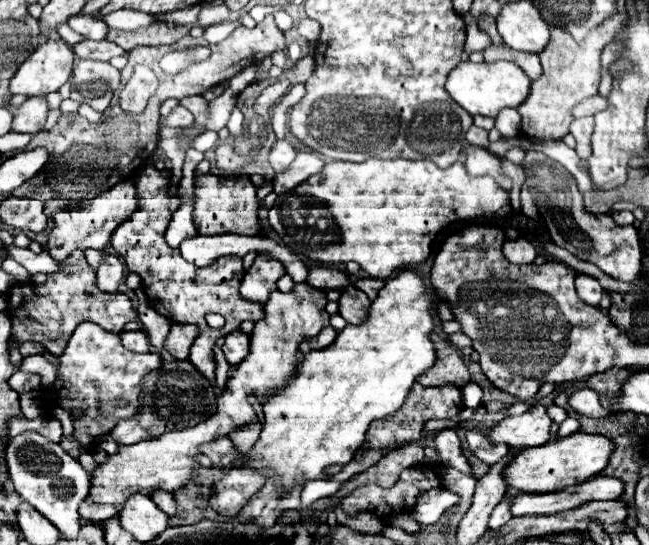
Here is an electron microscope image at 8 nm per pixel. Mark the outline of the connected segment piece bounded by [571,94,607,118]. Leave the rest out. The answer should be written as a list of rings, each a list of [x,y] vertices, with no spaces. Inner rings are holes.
[[[593,96],[593,98],[587,98],[585,102],[581,102],[581,104],[577,104],[575,108],[573,108],[573,118],[581,118],[581,116],[593,116],[593,114],[597,114],[597,112],[601,112],[601,110],[605,110],[607,108],[607,98],[603,98],[603,96]]]

